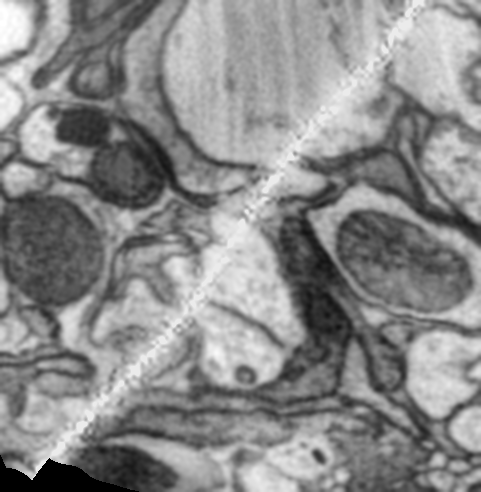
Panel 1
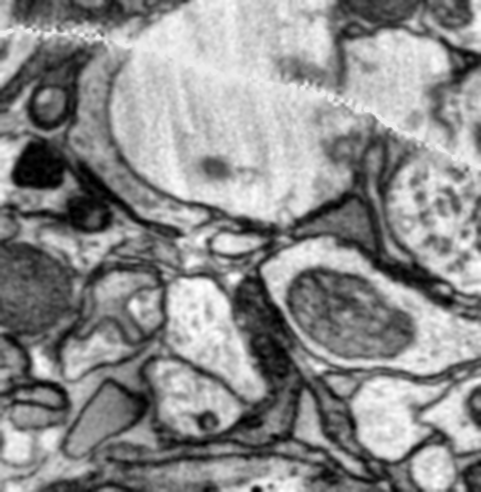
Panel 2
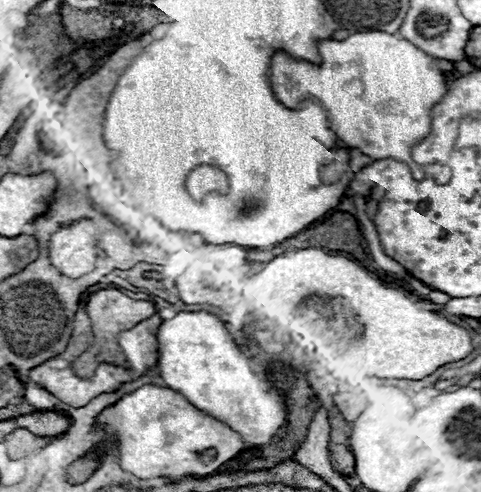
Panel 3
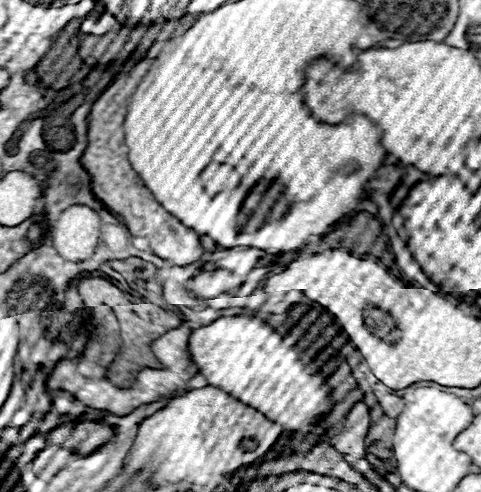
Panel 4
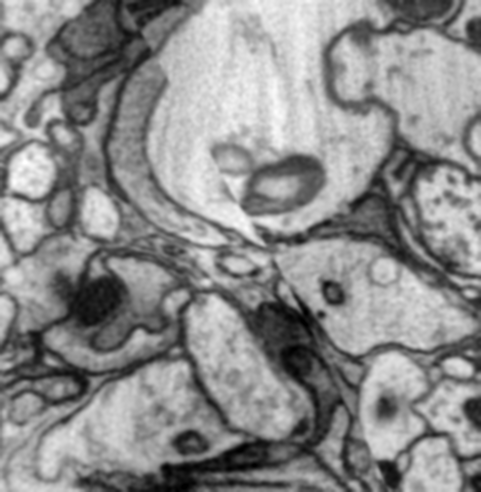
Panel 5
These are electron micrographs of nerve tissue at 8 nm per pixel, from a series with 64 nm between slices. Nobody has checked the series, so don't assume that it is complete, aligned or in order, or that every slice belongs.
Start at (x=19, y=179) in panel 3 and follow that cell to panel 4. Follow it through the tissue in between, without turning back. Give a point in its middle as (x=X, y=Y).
(x=11, y=200)

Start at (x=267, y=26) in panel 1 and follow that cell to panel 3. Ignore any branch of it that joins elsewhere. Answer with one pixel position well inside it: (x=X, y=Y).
(x=220, y=91)

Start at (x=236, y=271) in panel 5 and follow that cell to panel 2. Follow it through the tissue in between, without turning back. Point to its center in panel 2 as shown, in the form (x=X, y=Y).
(x=231, y=245)

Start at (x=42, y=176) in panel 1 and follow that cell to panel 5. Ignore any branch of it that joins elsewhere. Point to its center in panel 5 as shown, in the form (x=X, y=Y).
(x=25, y=222)

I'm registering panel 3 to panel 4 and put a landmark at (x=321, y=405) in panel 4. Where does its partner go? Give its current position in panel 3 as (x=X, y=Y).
(x=281, y=422)

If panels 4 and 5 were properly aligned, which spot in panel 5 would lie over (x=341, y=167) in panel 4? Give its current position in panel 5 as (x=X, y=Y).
(x=361, y=150)

